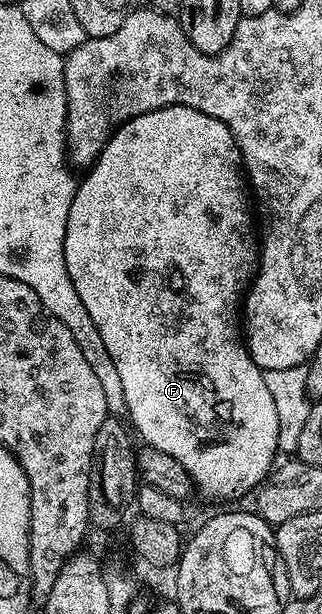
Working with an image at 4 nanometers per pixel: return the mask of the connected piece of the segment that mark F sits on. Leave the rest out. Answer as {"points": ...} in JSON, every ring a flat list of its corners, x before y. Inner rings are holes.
{"points":[[181,105,153,109,120,123,111,132,111,139,97,161,84,175,87,176,80,178,75,188,73,205,69,205,69,221,65,225,65,269,69,269,69,281,73,281,77,297,81,297,81,305,89,309,89,317,93,317,93,325,97,325,97,333,101,333,101,341,105,341,105,349,109,349,109,357,113,357,113,366,121,376,130,426,139,430,146,446,162,449,169,453,169,457,181,461,194,490,199,490,205,498,235,499,246,491,254,492,271,474,275,455,280,454,280,449,273,396,269,393,269,385,265,385,264,371,247,352,241,334,241,296,257,274,261,243,257,238,256,224,255,227,251,224,251,215,246,211,249,183,233,133,229,133,227,126,217,121,217,117,209,117,197,109]]}

